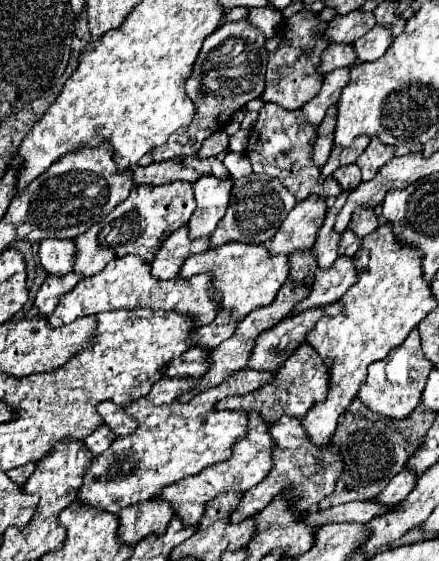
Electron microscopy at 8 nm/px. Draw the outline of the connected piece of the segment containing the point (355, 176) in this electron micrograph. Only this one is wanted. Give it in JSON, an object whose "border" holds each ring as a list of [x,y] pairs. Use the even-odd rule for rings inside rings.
{"border":[[[345,165],[345,167],[339,167],[335,173],[333,173],[335,181],[341,185],[343,191],[349,191],[349,189],[355,189],[359,183],[361,183],[361,171],[357,165]]]}

